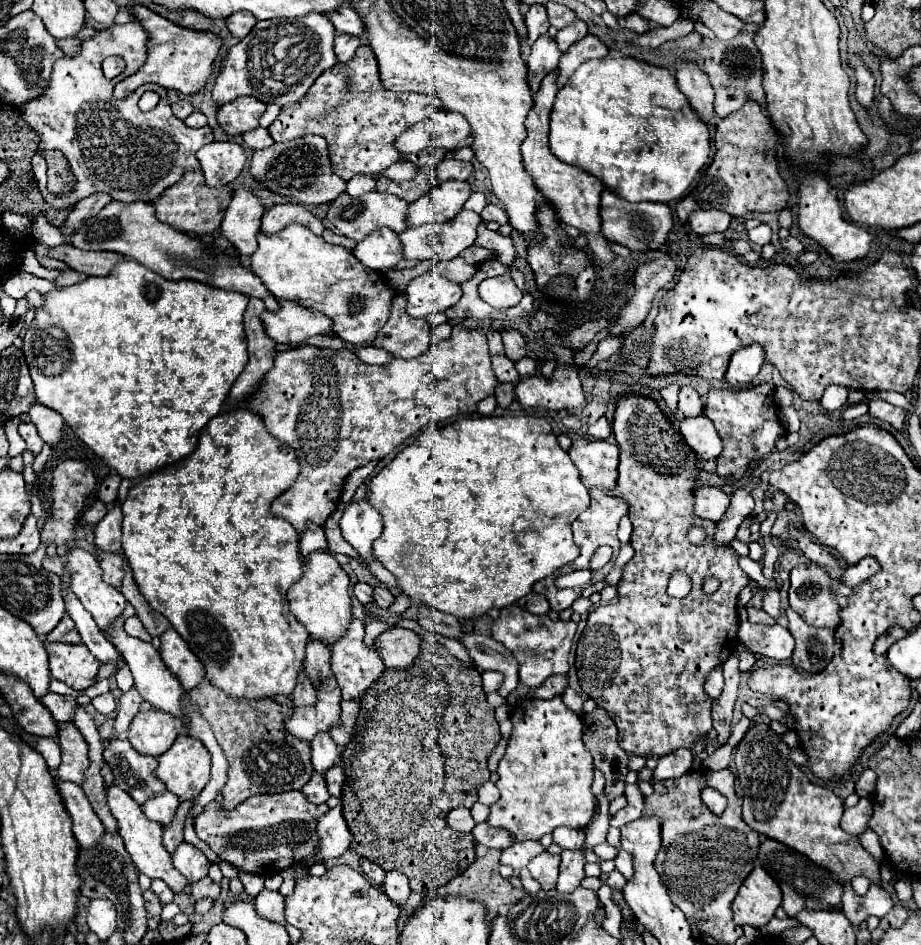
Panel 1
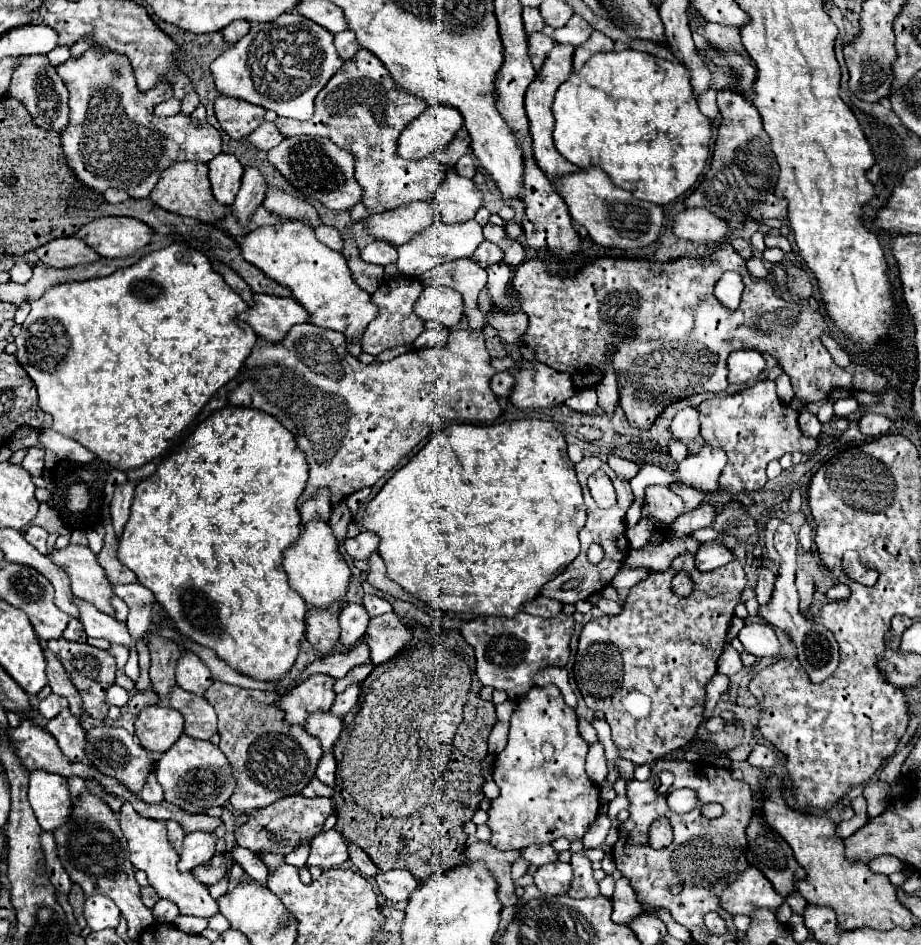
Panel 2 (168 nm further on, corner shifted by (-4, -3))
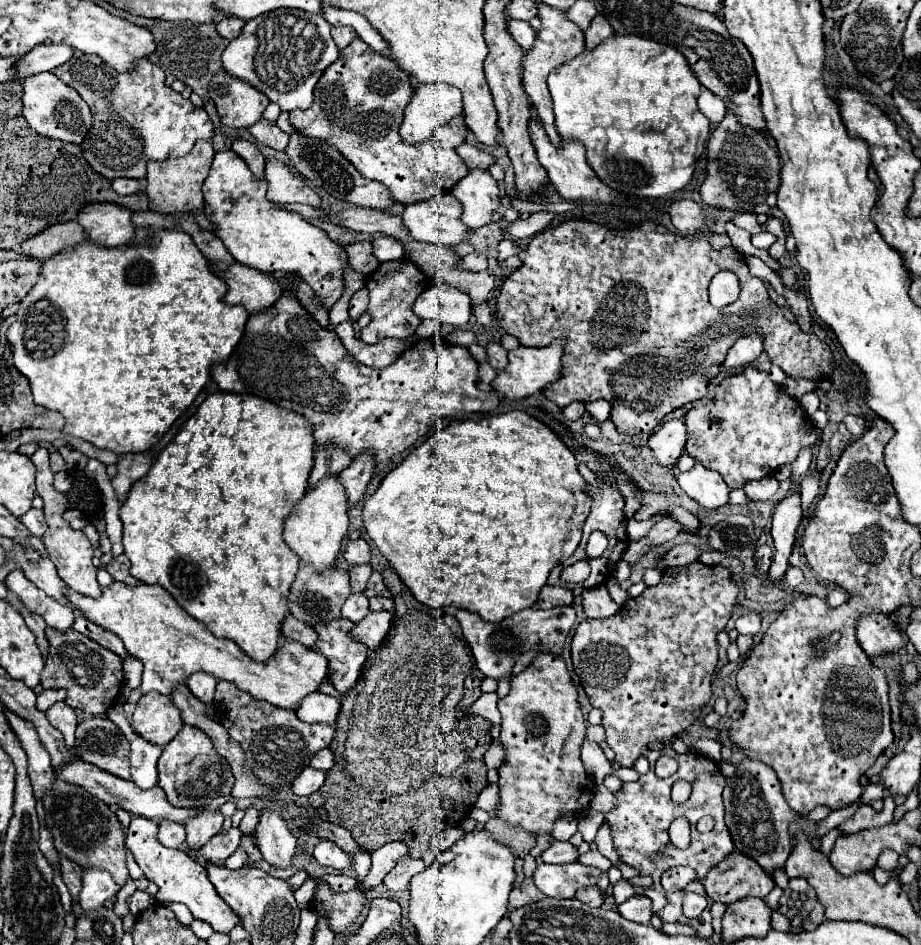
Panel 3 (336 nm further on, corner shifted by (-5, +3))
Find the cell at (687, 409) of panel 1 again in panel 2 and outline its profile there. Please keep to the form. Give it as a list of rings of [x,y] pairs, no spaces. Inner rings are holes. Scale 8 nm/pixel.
[[[684,407],[676,413],[670,431],[680,441],[692,441],[700,433],[700,413],[696,407]]]

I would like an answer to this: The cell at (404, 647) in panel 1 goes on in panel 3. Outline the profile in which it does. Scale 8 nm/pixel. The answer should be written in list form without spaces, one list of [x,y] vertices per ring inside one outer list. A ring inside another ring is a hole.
[[[377,611],[377,613],[367,613],[367,617],[363,617],[359,623],[355,623],[351,637],[363,645],[367,645],[369,649],[375,649],[387,635],[389,627],[391,627],[391,619],[393,615],[389,611]]]

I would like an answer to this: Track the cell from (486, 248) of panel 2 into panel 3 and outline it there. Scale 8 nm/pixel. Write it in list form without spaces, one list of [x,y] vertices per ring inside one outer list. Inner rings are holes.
[[[503,239],[501,243],[499,243],[499,247],[497,247],[497,259],[499,261],[503,261],[503,259],[507,259],[507,257],[511,257],[511,255],[517,255],[519,253],[519,241],[511,241],[511,239]]]

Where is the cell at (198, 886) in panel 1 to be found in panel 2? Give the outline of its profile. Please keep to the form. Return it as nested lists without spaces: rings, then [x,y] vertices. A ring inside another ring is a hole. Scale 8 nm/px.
[[[214,855],[214,859],[210,859],[210,863],[206,863],[206,867],[198,867],[198,871],[192,871],[192,873],[202,885],[210,887],[226,875],[226,867],[228,867],[226,855]]]

